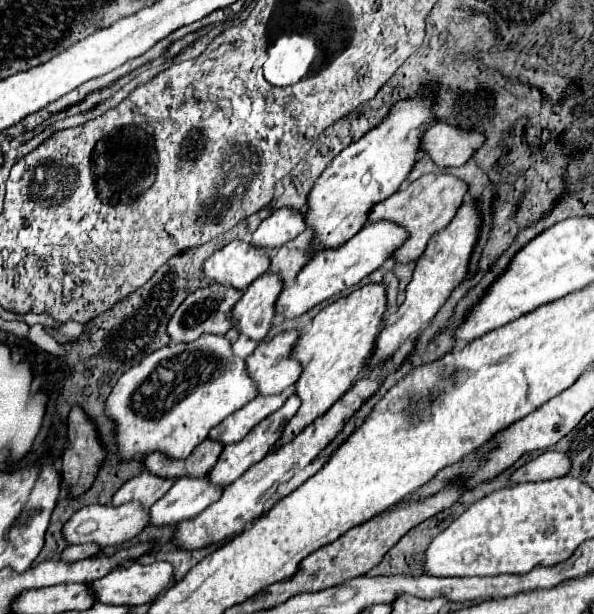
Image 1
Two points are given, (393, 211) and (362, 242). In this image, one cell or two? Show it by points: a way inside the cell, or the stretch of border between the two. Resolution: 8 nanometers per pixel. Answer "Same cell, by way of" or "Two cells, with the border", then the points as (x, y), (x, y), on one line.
Two cells, with the border (366, 224), (374, 223), (375, 221), (392, 221), (397, 223), (397, 225), (401, 225), (401, 227), (404, 227), (409, 232), (409, 235)

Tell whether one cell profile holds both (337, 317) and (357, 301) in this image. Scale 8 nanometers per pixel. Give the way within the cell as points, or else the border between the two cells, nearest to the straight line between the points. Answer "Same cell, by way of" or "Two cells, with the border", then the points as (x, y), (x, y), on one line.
Same cell, by way of (344, 308)

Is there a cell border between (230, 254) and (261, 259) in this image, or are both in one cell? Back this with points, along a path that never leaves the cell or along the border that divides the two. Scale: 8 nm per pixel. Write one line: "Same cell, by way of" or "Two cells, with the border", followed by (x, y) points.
Same cell, by way of (246, 259)

